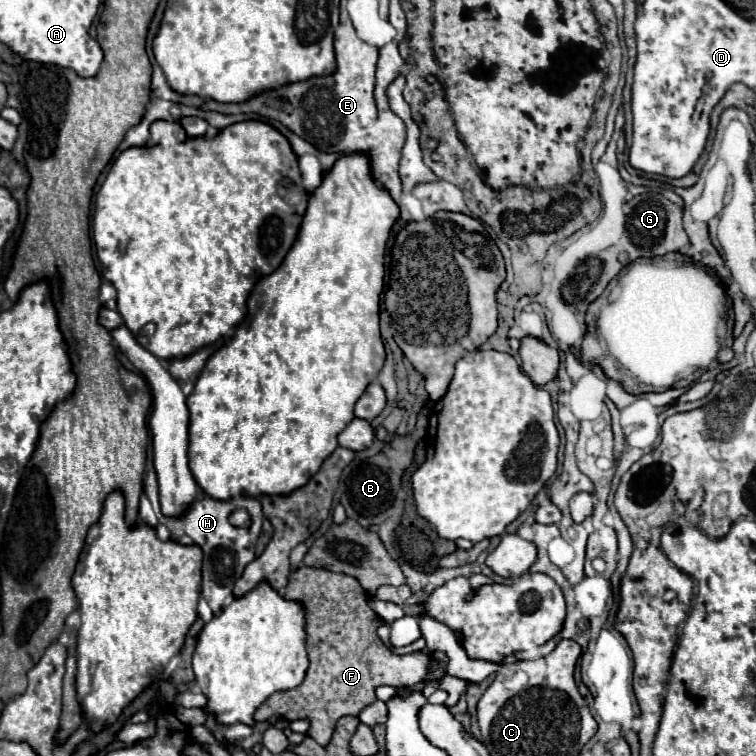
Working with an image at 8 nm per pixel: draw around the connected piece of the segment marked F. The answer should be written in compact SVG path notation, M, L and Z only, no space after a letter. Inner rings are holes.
M300 565L290 575L282 597L298 601L306 611L306 651L310 659L310 671L304 683L294 691L274 693L256 711L256 721L268 721L272 717L286 721L308 719L308 735L326 747L340 717L358 715L364 707L378 701L374 695L378 685L414 687L428 679L442 679L446 675L446 667L430 661L426 651L394 655L384 647L376 635L378 627L384 625L384 619L370 607L370 595L350 575Z

